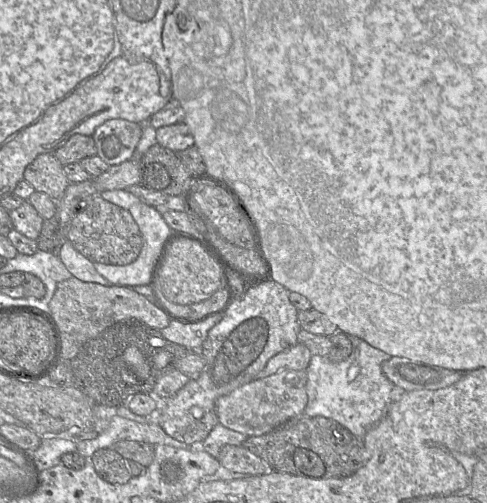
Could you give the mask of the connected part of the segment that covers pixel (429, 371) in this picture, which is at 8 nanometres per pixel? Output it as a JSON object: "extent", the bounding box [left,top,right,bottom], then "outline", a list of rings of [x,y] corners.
{"extent":[382,356,464,391],"outline":[[[400,356],[386,360],[382,364],[382,372],[396,388],[404,391],[447,388],[464,374]]]}

